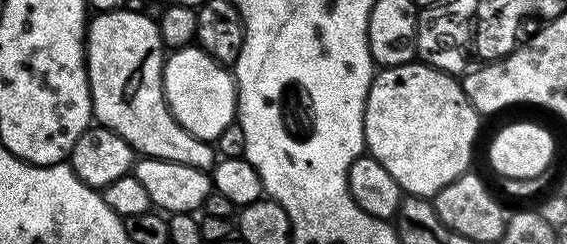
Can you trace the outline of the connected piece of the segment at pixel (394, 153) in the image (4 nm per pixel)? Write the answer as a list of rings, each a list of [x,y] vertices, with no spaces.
[[[412,60],[406,66],[389,66],[380,69],[372,77],[369,96],[365,104],[365,116],[363,117],[363,141],[366,153],[370,157],[376,158],[383,165],[385,172],[389,172],[389,176],[403,189],[404,195],[431,200],[434,199],[437,192],[441,192],[450,182],[457,180],[462,174],[468,173],[470,166],[467,165],[471,162],[471,153],[475,150],[475,137],[479,134],[479,121],[481,121],[481,115],[467,98],[458,77],[446,74],[444,70],[425,66],[418,60]]]

